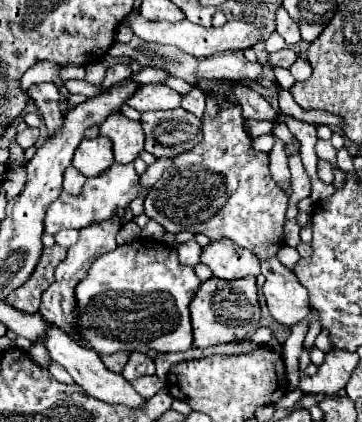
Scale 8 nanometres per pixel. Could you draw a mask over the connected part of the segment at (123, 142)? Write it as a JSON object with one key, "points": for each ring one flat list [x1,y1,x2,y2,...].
{"points":[[114,112,114,116,104,120,100,134,112,140,114,160,120,164,128,164,138,158,138,152,144,148,144,132,140,122,130,120,120,112]]}

